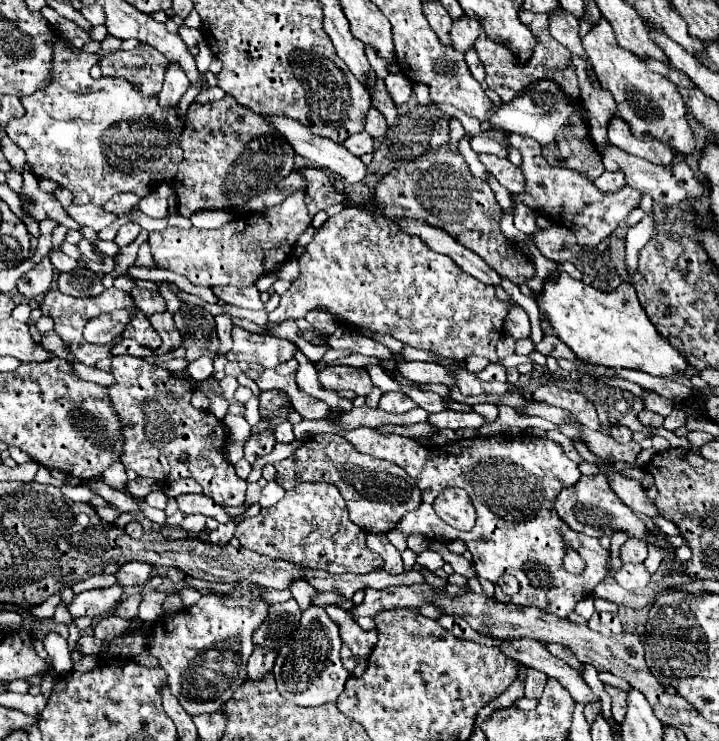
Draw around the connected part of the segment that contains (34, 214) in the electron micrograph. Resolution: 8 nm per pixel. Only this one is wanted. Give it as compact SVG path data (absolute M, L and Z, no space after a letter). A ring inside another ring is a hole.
M25 168L25 174L23 174L23 192L25 196L21 196L21 206L23 206L23 212L25 216L31 216L33 220L41 222L45 218L51 218L63 226L69 226L71 230L81 230L82 226L79 226L65 210L63 206L57 202L57 198L53 194L47 194L39 188L37 184L37 178L29 172L29 168Z

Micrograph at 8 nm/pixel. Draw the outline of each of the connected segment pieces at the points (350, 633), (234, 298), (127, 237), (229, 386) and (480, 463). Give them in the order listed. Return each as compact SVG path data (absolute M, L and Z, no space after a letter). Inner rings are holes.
M337 604L325 606L325 612L339 626L341 638L351 648L353 656L359 656L359 658L367 660L375 642L377 642L377 632L375 630L361 630L357 626L357 622L351 618L351 614Z
M225 286L225 288L213 288L215 296L219 300L223 300L225 304L233 304L239 308L247 308L247 310L261 310L263 302L261 296L257 292L257 286L245 286L245 288L235 288L235 286Z
M131 220L131 222L127 222L123 228L119 228L119 232L117 232L117 236L115 236L115 244L117 244L117 246L125 246L125 244L133 242L133 240L139 236L139 232L141 232L141 226Z
M225 376L219 381L220 386L223 390L223 397L229 401L234 398L234 393L239 387L239 383L236 378L231 376Z
M363 426L345 430L343 438L349 440L349 444L353 444L353 448L357 448L357 452L361 454L389 460L401 466L419 486L423 504L417 508L417 512L409 512L397 524L397 530L401 530L403 534L423 534L425 538L437 542L449 542L457 538L463 540L467 544L467 550L473 554L473 566L477 570L477 576L495 584L499 592L495 594L495 598L499 602L531 604L545 612L567 618L575 604L587 598L593 588L609 574L609 552L601 548L599 538L573 532L553 508L553 500L557 500L557 494L565 488L571 488L581 478L577 464L563 454L559 444L549 442L547 438L521 434L515 438L491 436L455 440L437 448L427 448L407 436L391 432L383 434L375 428ZM445 488L463 488L469 494L477 510L477 524L471 532L451 528L433 512L431 504ZM563 538L573 544L573 548L585 560L585 570L579 576L563 570ZM527 566L529 570L539 572L539 582L535 580L537 586L533 586L531 578L527 578ZM503 574L513 574L519 580L517 594L503 594L501 586L497 584Z

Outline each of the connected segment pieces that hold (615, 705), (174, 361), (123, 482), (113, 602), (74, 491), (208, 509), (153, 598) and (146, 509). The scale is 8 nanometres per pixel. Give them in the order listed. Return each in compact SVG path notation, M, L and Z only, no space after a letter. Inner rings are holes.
M608 684L605 685L605 691L611 698L612 716L616 722L621 723L627 713L627 694L625 694L623 690L611 687L611 685Z
M171 358L171 360L157 360L157 362L153 362L153 364L157 364L159 368L167 368L167 370L171 370L171 372L183 370L183 368L187 366L187 362L185 362L183 358Z
M121 462L115 464L115 466L111 466L111 468L107 468L107 470L103 472L103 482L107 482L109 488L119 490L119 492L123 492L125 496L136 499L136 497L131 495L131 492L127 492L127 474L125 474L125 466L123 466Z
M121 586L101 588L101 590L87 590L75 596L75 600L67 606L73 618L89 616L89 618L105 618L111 616L117 608L117 604L123 598Z
M82 482L76 487L62 486L60 490L66 498L73 500L74 502L89 502L93 497L93 493L89 490L86 482Z
M183 494L177 498L177 502L179 502L179 510L185 514L205 514L205 516L217 518L217 522L221 524L229 520L225 510L213 500L209 500L209 496L205 494Z
M157 590L145 592L145 594L143 594L143 602L141 602L141 606L139 606L139 618L141 618L143 622L155 622L155 620L161 616L161 604L163 604L165 596L167 596L167 594L157 592Z
M137 498L141 512L145 514L152 522L158 523L161 526L166 525L166 514L164 511L158 510L149 506L143 498Z

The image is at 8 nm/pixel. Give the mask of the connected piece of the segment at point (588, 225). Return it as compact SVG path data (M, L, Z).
M515 136L509 138L509 144L523 154L521 170L525 176L525 190L521 194L513 194L513 200L525 204L533 212L543 212L553 224L569 228L581 246L595 248L601 240L613 234L617 224L641 202L641 192L629 186L623 186L617 192L601 192L585 174L565 166L551 166L541 152L541 144L533 138Z

